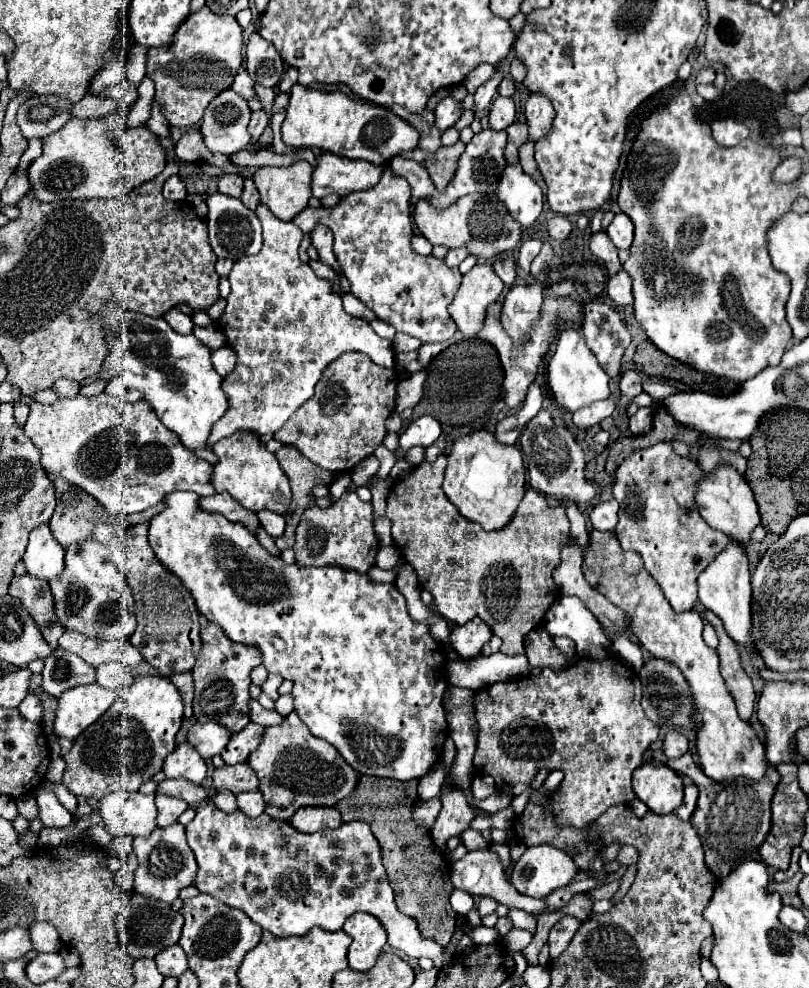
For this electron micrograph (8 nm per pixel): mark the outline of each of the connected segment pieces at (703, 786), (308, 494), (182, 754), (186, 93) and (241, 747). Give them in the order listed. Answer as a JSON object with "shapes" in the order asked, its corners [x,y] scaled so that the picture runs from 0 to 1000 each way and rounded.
{"shapes":[[[[843,764],[838,768],[828,768],[826,774],[838,780],[850,784],[858,795],[863,797],[863,815],[855,825],[855,837],[863,841],[873,865],[873,878],[888,888],[897,890],[910,876],[925,869],[939,869],[937,859],[939,853],[947,849],[949,841],[954,839],[954,805],[959,803],[959,793],[962,793],[962,780],[949,778],[947,784],[930,793],[927,788],[905,788],[905,790],[880,790],[875,788],[868,778],[860,774],[855,764]]],[[[346,452],[341,456],[341,463],[346,467],[349,477],[358,485],[358,493],[361,493],[358,521],[351,521],[354,535],[351,535],[351,541],[341,546],[344,556],[354,558],[354,556],[361,556],[361,552],[363,552],[363,537],[373,523],[371,519],[376,517],[376,513],[383,513],[388,509],[386,493],[388,491],[410,491],[413,479],[400,477],[398,473],[391,473],[388,469],[381,469],[381,465],[376,465],[376,461],[371,461],[371,456],[366,456],[366,452]]],[[[227,750],[218,756],[213,764],[208,764],[203,772],[203,784],[208,788],[230,788],[235,793],[247,795],[255,786],[255,772],[247,764]]],[[[255,5],[232,15],[218,29],[213,44],[188,48],[180,56],[180,76],[193,86],[193,102],[213,129],[247,124],[257,104],[287,86],[299,66],[299,27],[287,15],[265,15]]],[[[309,732],[302,740],[297,740],[294,744],[289,744],[282,752],[282,756],[274,760],[274,768],[279,774],[292,774],[292,772],[302,772],[307,768],[307,764],[321,754],[324,746],[326,746],[329,734],[319,734],[319,732]]]]}

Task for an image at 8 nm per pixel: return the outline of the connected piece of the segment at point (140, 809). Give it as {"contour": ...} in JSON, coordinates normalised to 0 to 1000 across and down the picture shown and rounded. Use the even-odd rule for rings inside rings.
{"contour":[[[141,801],[124,809],[121,823],[138,847],[183,847],[193,837],[190,805]]]}

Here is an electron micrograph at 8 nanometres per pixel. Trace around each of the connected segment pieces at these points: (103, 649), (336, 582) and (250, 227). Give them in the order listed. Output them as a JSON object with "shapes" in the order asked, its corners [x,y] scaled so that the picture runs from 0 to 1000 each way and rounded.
{"shapes":[[[[79,639],[79,643],[74,645],[72,653],[79,659],[94,661],[96,665],[101,665],[106,671],[111,671],[114,675],[121,675],[124,671],[136,671],[136,669],[146,669],[153,671],[158,675],[171,675],[173,671],[178,671],[178,665],[173,663],[173,659],[161,651],[161,649],[126,649],[126,647],[106,647],[99,641],[91,639]]],[[[215,497],[203,505],[205,513],[188,523],[185,527],[185,552],[193,560],[193,564],[215,580],[225,586],[227,594],[240,602],[242,614],[247,620],[255,622],[257,629],[267,629],[279,643],[287,649],[302,651],[302,653],[316,653],[324,661],[326,675],[331,679],[344,679],[351,687],[363,689],[363,718],[368,726],[381,734],[383,742],[393,748],[405,750],[418,758],[418,762],[435,774],[440,780],[450,784],[465,784],[465,786],[482,786],[492,790],[509,790],[509,788],[522,788],[534,776],[544,770],[546,764],[546,754],[549,748],[554,746],[554,732],[549,726],[549,716],[546,716],[546,701],[551,697],[551,683],[549,683],[549,673],[551,673],[551,659],[546,651],[532,645],[529,633],[527,631],[514,631],[502,616],[502,606],[499,602],[485,592],[485,590],[460,590],[450,580],[443,578],[428,578],[423,574],[373,574],[368,570],[363,572],[351,572],[349,566],[341,566],[331,562],[319,546],[314,546],[311,539],[304,537],[299,529],[287,529],[277,525],[274,521],[267,521],[262,517],[252,517],[247,509],[247,501],[235,499],[235,497]]],[[[265,193],[257,205],[257,234],[260,234],[260,248],[269,260],[279,262],[294,262],[302,258],[316,258],[324,250],[324,230],[319,220],[299,207],[297,201],[287,201],[284,197],[272,197],[272,193]]]]}

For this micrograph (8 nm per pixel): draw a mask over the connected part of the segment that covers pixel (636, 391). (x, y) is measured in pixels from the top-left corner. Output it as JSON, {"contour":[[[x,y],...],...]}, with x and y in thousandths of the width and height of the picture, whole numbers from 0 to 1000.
{"contour":[[[771,376],[769,384],[766,384],[766,396],[769,396],[769,404],[764,408],[764,418],[774,418],[779,404],[794,398],[794,382],[789,380],[789,376]]]}

